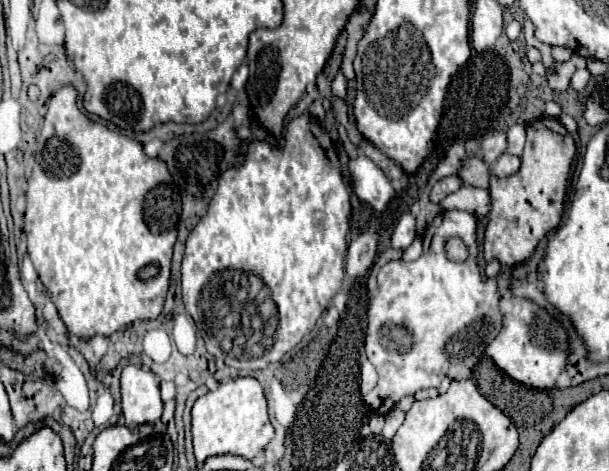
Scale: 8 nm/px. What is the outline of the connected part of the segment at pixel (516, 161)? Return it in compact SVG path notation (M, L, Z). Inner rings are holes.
M504 152L504 154L500 156L500 160L494 162L492 174L498 176L498 178L504 178L504 176L514 174L518 168L520 168L520 158L518 158L518 156L512 156L512 154L508 154L508 152Z

